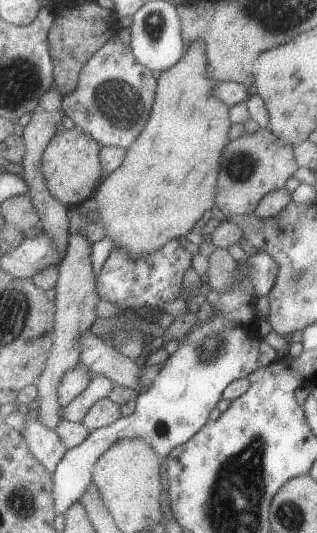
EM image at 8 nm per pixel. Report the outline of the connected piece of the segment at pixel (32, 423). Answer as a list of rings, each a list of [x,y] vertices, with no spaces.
[[[32,412],[25,416],[24,428],[19,434],[24,437],[28,451],[52,474],[67,449],[54,428],[44,427]]]

